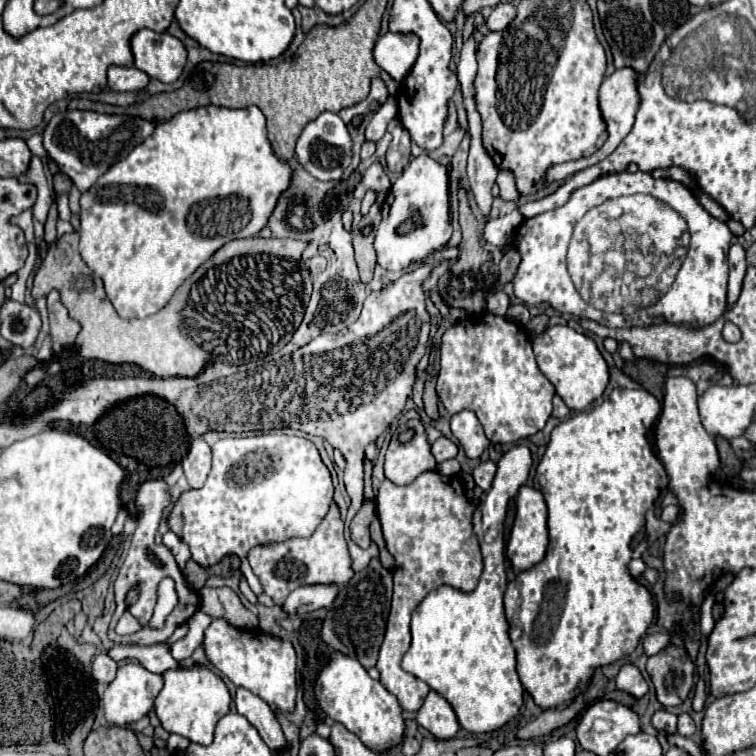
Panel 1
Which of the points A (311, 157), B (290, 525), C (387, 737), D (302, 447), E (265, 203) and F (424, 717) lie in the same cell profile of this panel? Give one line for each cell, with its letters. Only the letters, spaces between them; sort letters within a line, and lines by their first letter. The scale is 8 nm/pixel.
A
B D
C
E
F

